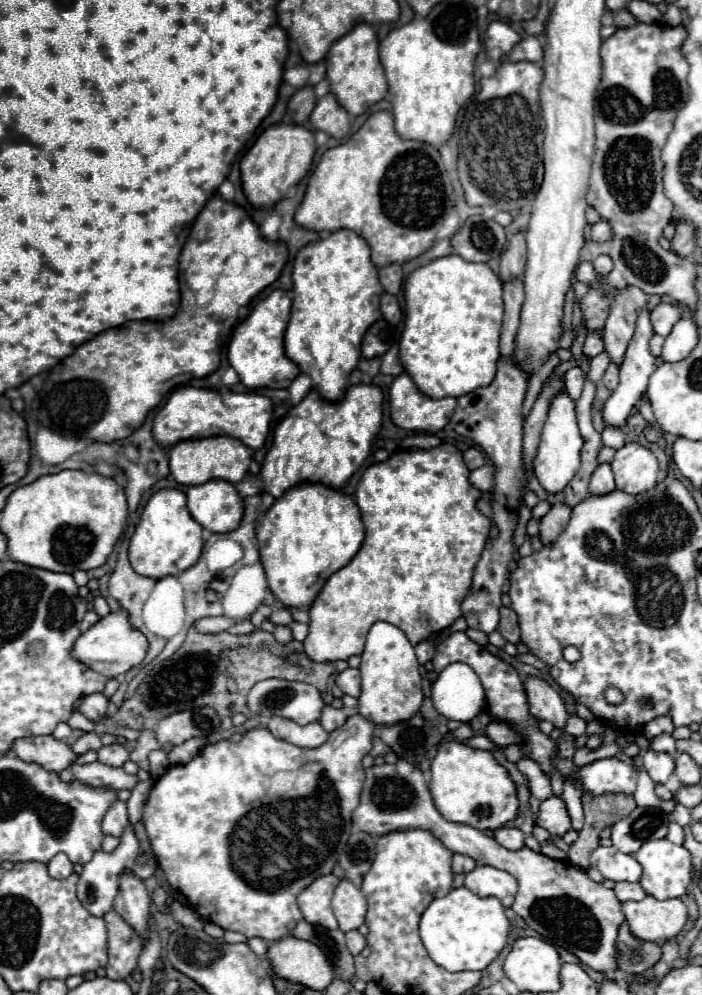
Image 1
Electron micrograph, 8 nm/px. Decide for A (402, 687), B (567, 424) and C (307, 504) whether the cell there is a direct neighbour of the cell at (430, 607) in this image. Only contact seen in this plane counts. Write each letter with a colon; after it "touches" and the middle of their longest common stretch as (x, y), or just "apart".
A: touches (391, 624)
B: apart
C: touches (352, 556)

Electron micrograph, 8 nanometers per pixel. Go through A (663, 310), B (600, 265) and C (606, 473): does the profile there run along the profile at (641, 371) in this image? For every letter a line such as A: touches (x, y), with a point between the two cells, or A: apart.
A: touches (651, 323)
B: apart
C: apart

